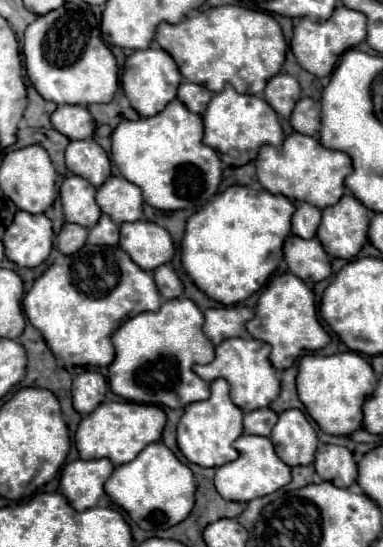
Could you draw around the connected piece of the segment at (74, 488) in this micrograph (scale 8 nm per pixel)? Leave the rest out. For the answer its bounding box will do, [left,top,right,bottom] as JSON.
[59,459,113,511]

